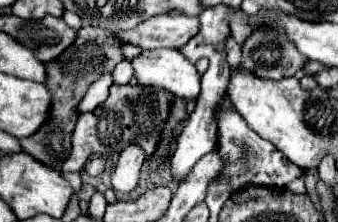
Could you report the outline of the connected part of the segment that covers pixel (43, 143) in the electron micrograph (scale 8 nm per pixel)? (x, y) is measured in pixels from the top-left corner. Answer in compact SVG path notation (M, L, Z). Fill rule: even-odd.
M83 26L77 30L77 38L75 42L57 58L45 64L45 72L47 72L47 80L45 86L51 92L51 106L49 106L49 116L45 120L45 124L35 132L35 136L29 136L25 140L19 140L23 152L31 154L35 160L39 160L41 164L57 170L61 176L65 176L65 180L71 182L73 188L73 202L79 204L79 192L81 192L81 176L79 174L67 174L61 172L61 164L69 158L71 152L71 134L73 128L77 124L79 112L77 112L77 104L81 102L81 98L85 96L87 88L103 74L113 72L113 68L123 60L121 54L121 40L117 40L111 32L105 32L103 28L95 28L95 26Z

